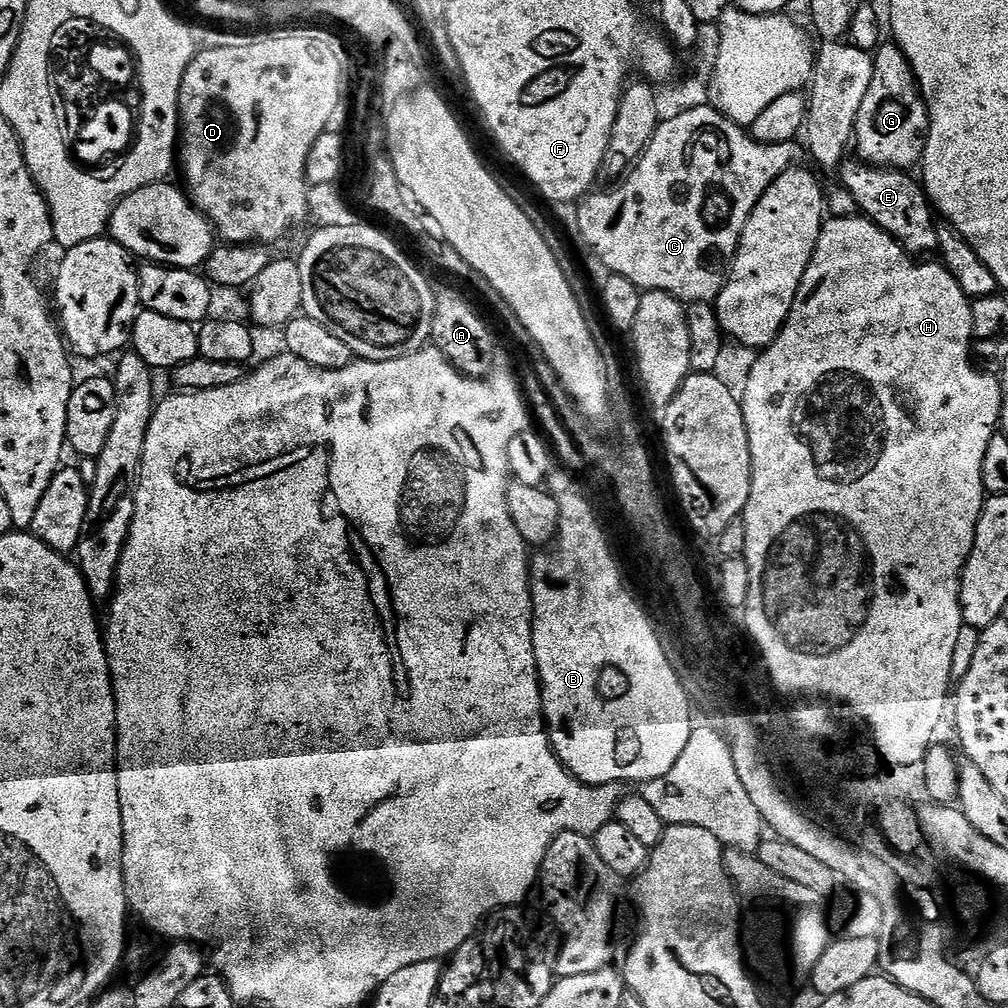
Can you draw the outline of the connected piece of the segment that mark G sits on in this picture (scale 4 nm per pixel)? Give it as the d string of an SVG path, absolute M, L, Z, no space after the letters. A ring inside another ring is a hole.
M894 42L881 43L873 57L873 77L870 90L862 101L861 110L855 126L854 148L857 148L859 159L869 166L885 168L911 169L911 164L919 165L924 159L924 146L928 130L928 105L920 94L920 85L916 83L916 75L906 58L904 51Z

